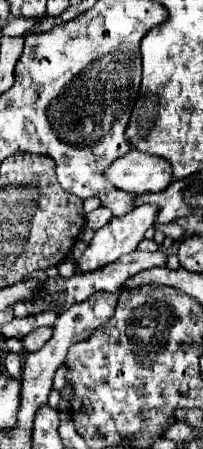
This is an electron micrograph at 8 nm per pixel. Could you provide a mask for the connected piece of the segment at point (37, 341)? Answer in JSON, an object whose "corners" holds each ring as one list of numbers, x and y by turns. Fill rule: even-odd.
{"corners":[[52,328,34,330,34,334,28,334,26,338,22,338,24,350,26,350,26,352,36,352,36,350,40,350,40,348,46,344,46,340,50,338,50,334,52,334]]}

